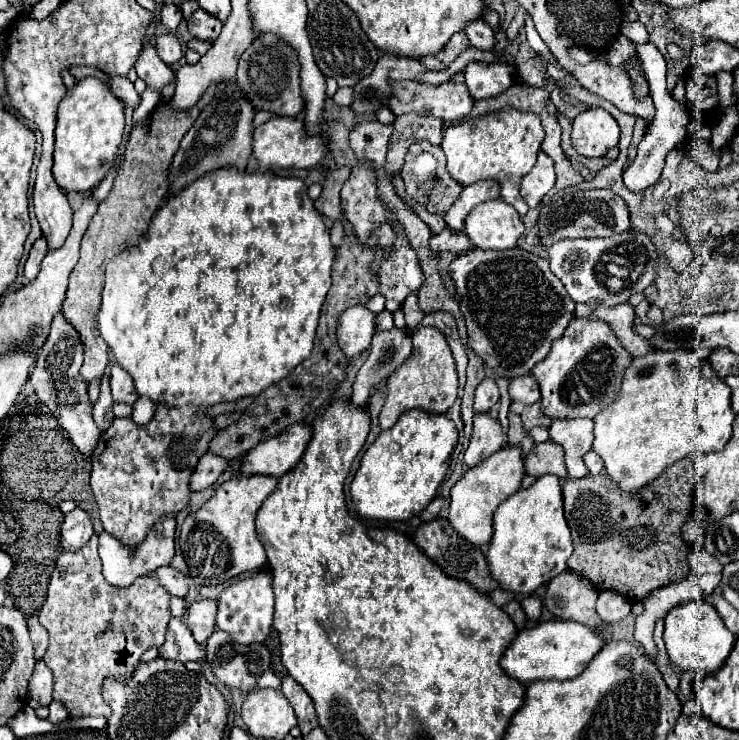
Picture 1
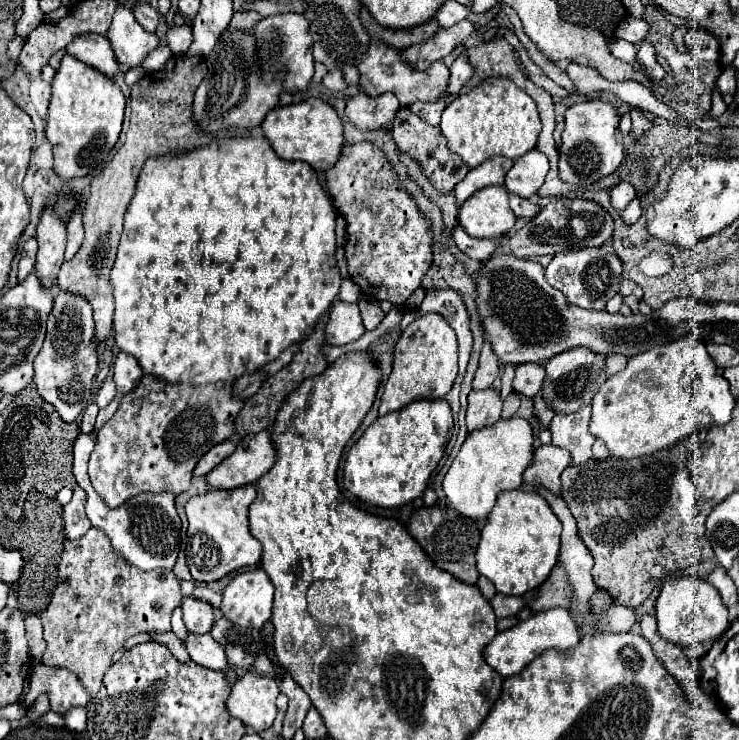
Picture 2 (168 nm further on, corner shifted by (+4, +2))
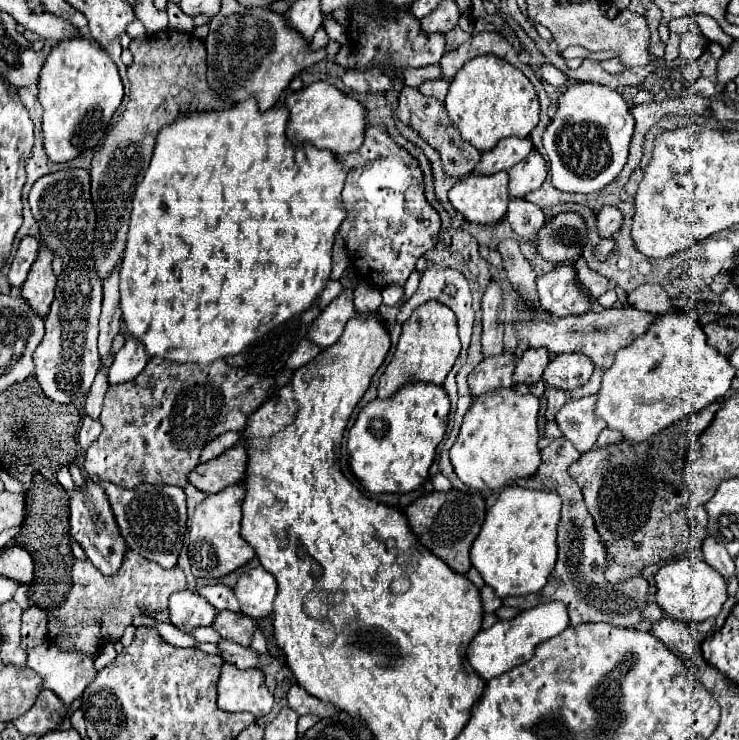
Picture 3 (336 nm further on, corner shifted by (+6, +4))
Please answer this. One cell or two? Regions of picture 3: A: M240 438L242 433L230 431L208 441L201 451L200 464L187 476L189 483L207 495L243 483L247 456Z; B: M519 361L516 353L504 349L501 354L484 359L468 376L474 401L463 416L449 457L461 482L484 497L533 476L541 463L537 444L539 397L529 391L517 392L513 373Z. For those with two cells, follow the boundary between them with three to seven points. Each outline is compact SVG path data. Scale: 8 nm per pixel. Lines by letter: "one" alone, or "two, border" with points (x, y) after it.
A: two, border (239, 442), (219, 455), (200, 463)
B: two, border (515, 384), (496, 387), (491, 391), (481, 393), (474, 399)

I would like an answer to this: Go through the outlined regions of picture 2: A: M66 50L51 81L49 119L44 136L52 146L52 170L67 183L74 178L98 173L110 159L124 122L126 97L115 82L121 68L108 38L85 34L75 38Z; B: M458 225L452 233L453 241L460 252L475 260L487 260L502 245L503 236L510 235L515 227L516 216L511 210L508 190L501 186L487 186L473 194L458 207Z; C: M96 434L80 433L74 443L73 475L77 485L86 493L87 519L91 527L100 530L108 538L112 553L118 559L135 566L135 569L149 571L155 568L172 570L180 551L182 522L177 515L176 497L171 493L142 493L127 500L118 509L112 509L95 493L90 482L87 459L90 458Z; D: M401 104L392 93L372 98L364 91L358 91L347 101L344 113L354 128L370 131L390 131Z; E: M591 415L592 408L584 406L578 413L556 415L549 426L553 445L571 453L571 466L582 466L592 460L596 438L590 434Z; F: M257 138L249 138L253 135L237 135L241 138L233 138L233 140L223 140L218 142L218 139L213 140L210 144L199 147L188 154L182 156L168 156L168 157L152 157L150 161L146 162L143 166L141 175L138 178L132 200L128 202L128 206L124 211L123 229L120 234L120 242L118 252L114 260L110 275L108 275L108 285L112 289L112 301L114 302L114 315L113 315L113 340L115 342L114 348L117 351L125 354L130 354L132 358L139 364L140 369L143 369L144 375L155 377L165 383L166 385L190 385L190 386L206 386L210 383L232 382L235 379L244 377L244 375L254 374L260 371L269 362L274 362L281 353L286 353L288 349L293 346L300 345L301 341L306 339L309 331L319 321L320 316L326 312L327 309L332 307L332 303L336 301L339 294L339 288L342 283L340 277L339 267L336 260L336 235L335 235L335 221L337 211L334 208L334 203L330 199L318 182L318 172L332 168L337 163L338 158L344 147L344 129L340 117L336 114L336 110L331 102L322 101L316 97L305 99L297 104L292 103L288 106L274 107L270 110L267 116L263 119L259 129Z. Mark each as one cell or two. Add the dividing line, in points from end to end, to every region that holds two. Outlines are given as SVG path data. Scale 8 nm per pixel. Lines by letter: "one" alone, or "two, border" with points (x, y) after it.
A: two, border (66, 54), (69, 53), (83, 64), (89, 65), (114, 81)
B: two, border (458, 225), (473, 237), (499, 237), (501, 239)
C: one
D: one
E: one
F: two, border (258, 133), (267, 140), (271, 148), (281, 158), (305, 161), (317, 173)

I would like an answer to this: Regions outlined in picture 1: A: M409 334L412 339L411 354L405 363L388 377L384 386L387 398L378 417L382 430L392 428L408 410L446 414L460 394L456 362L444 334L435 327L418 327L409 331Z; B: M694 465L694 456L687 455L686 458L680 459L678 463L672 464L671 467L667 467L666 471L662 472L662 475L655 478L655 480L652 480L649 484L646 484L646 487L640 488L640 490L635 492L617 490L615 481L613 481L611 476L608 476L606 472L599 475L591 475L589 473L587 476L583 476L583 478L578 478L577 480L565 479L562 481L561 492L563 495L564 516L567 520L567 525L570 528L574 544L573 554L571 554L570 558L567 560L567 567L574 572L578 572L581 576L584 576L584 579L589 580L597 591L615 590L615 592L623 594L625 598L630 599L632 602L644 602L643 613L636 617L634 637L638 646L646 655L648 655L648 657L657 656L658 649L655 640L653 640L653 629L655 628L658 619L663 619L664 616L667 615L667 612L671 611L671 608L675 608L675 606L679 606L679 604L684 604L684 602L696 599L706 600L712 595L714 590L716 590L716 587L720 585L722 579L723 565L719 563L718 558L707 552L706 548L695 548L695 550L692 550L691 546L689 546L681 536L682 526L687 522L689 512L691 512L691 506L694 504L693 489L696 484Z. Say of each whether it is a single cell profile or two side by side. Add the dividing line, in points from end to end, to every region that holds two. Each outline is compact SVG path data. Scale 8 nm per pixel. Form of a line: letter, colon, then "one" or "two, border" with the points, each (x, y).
A: one
B: two, border (692, 550), (687, 561), (689, 570), (686, 576), (672, 584), (658, 587), (643, 601)

